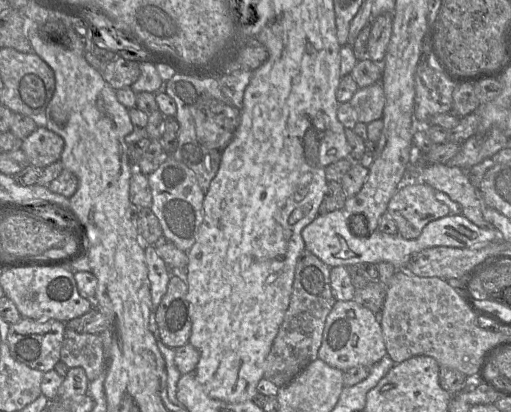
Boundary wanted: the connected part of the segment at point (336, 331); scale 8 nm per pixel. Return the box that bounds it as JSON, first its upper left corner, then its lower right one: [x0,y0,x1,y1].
[318,300,385,372]

